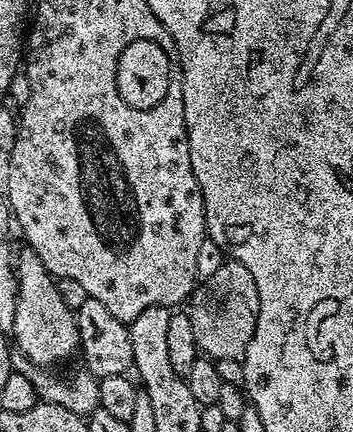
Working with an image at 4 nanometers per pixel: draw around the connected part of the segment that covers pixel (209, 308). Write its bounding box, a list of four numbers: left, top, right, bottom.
[187,261,260,360]

